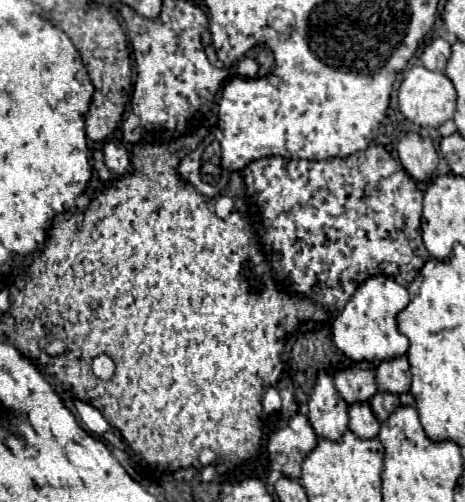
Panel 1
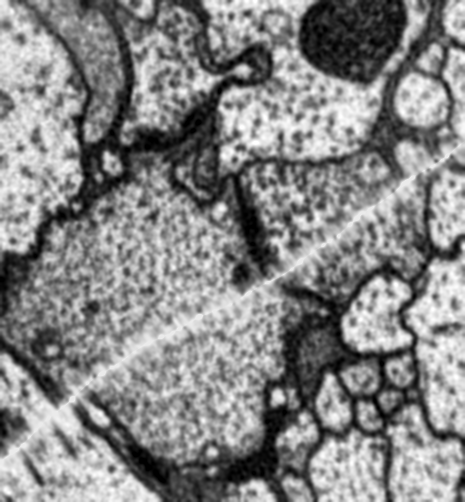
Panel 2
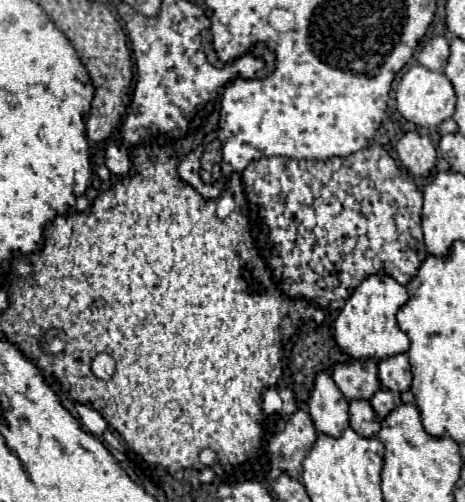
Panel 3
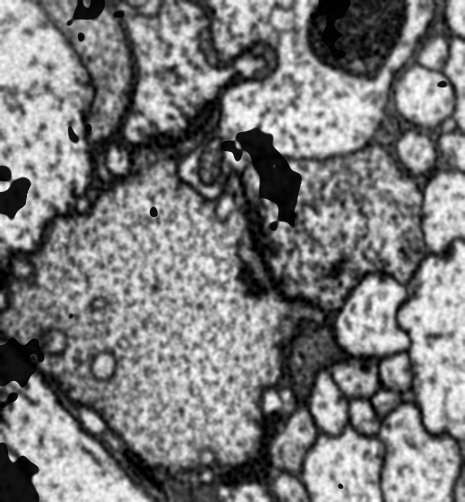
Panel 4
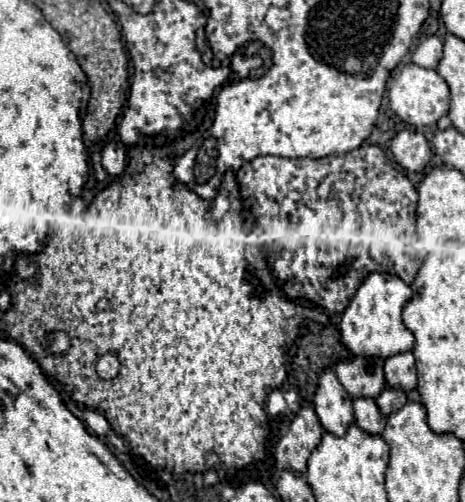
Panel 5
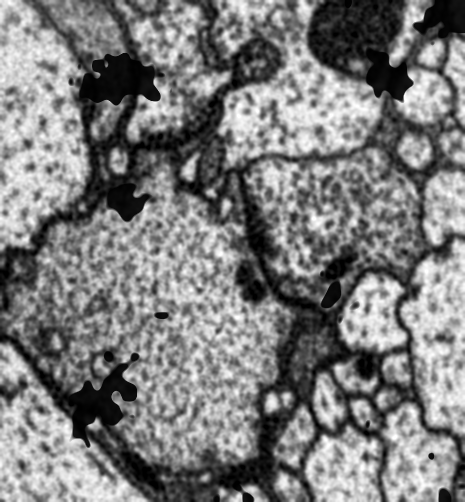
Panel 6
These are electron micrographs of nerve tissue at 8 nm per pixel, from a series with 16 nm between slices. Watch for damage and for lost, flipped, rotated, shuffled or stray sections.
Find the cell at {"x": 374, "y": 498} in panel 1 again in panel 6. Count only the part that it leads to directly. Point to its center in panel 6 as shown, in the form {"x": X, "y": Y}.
{"x": 343, "y": 470}

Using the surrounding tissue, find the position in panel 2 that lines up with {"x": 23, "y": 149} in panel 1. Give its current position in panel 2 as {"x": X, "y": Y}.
{"x": 18, "y": 153}

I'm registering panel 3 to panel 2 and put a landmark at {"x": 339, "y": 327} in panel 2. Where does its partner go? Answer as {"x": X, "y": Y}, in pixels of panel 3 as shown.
{"x": 334, "y": 331}

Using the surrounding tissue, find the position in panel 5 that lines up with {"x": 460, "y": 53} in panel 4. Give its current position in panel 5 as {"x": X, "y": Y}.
{"x": 455, "y": 52}

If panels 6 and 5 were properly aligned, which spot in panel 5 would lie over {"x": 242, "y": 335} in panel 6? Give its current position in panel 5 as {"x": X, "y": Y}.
{"x": 247, "y": 336}

